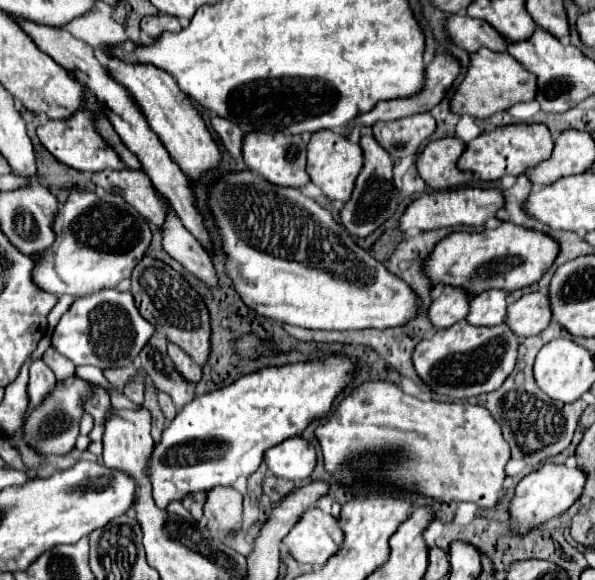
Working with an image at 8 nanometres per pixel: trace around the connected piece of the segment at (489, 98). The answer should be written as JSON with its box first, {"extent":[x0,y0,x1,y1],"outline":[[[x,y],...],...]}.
{"extent":[451,49,537,119],"outline":[[[479,49],[477,53],[471,55],[467,75],[451,99],[451,111],[457,115],[469,113],[477,119],[487,119],[493,117],[495,113],[507,111],[517,103],[533,101],[535,97],[537,97],[537,77],[529,73],[525,67],[517,65],[517,59],[509,57],[507,51],[495,53],[489,49]]]}

